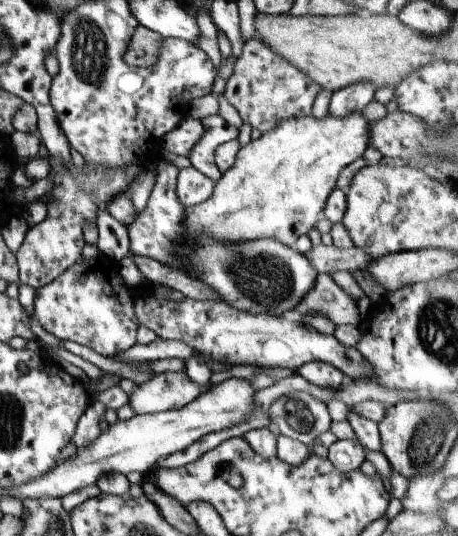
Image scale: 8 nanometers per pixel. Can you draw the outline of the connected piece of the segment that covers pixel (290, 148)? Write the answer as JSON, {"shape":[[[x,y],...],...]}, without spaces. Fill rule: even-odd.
{"shape":[[[362,111],[351,112],[342,118],[328,113],[322,118],[310,115],[281,120],[270,132],[262,134],[255,141],[252,139],[238,151],[235,165],[222,174],[206,202],[185,208],[185,238],[206,232],[220,242],[268,237],[292,246],[300,236],[315,227],[320,211],[325,209],[331,192],[337,188],[342,171],[362,158],[371,146],[369,127],[370,121]]]}

